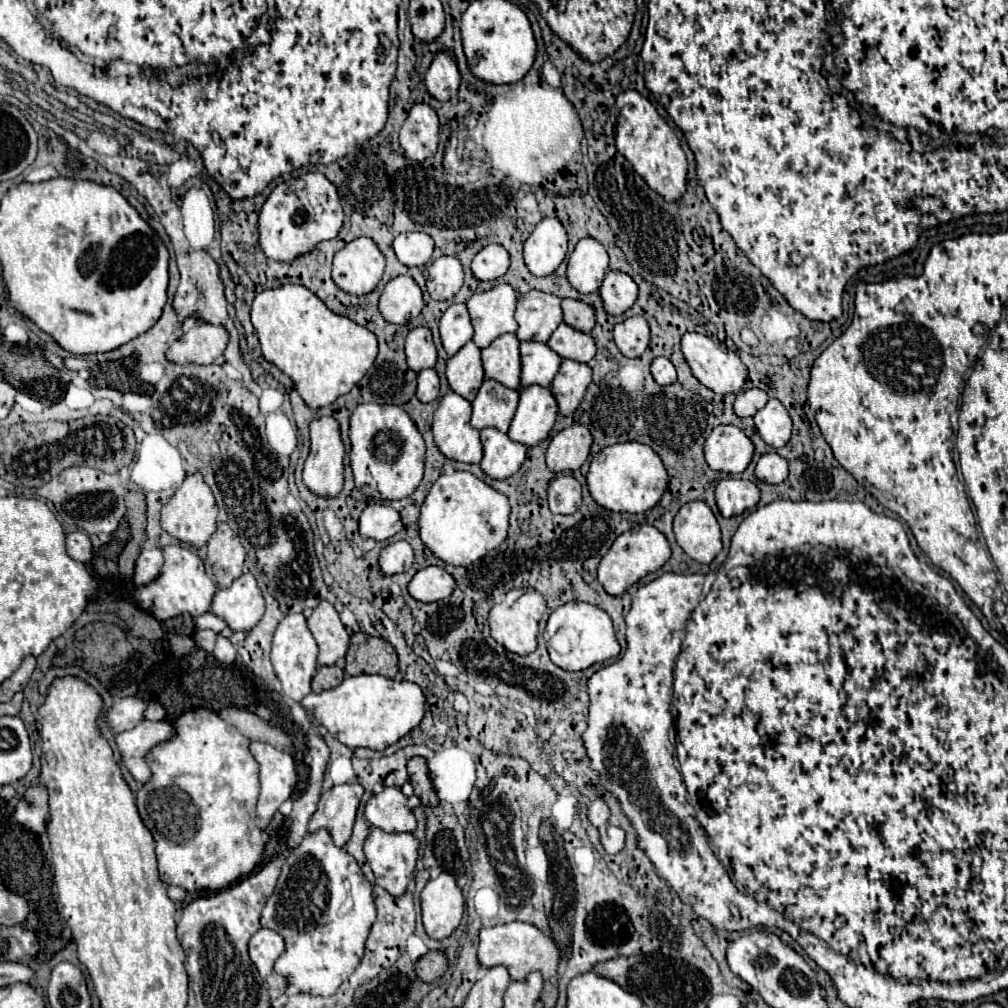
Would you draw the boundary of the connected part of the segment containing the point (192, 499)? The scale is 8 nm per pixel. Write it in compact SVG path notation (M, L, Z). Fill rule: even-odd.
M194 473L194 475L188 475L184 479L182 487L162 507L160 523L162 523L162 529L166 533L170 533L172 537L200 549L200 547L204 547L208 543L208 539L216 531L216 515L218 515L218 507L216 507L216 499L214 499L210 487L204 483L200 473Z

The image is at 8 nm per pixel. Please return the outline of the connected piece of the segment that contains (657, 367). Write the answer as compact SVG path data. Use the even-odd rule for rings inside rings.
M656 357L652 361L652 365L650 365L650 373L652 373L654 381L658 385L662 385L662 387L674 383L674 379L676 379L676 369L674 369L674 365L666 357Z

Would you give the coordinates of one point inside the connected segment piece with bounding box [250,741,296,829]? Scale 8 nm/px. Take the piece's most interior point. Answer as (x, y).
(277, 774)

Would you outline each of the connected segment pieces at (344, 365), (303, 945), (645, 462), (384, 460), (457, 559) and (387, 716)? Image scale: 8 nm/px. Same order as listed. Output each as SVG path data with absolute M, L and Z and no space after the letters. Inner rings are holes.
M282 285L256 295L252 303L252 325L256 329L262 357L286 373L298 395L310 409L322 409L348 393L374 365L378 341L372 331L332 313L310 289Z
M320 829L316 833L308 833L300 847L292 849L288 855L278 885L262 909L260 925L282 935L286 943L284 953L274 963L274 971L286 979L288 987L308 995L328 997L358 967L374 919L376 905L372 899L370 883L364 879L354 857L350 857L342 847L336 847L326 829Z
M628 441L610 445L594 455L590 461L590 471L586 475L586 483L592 499L600 507L618 513L644 513L660 501L668 485L668 475L660 457L648 445Z
M366 403L354 407L350 415L350 465L356 487L374 501L404 499L414 493L424 473L424 439L408 413L398 405ZM378 435L378 455L376 455Z
M450 471L436 479L422 503L418 517L420 539L434 557L454 567L466 567L506 539L508 515L510 505L502 493L468 471Z
M382 675L344 677L344 681L328 691L310 693L300 701L304 711L314 713L314 721L330 731L348 749L368 747L384 751L406 733L410 733L424 717L428 705L422 689L416 683L394 681Z

